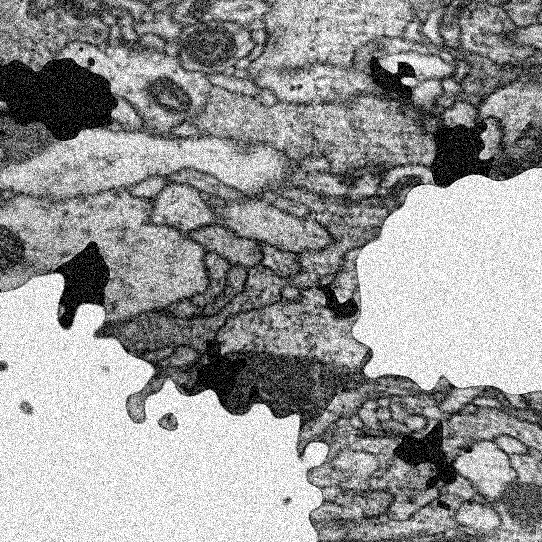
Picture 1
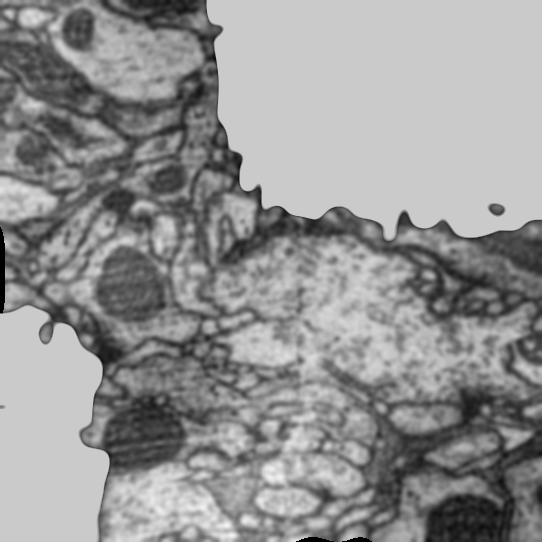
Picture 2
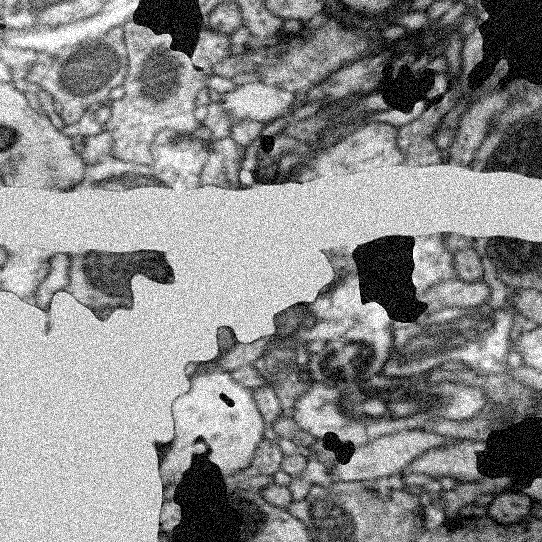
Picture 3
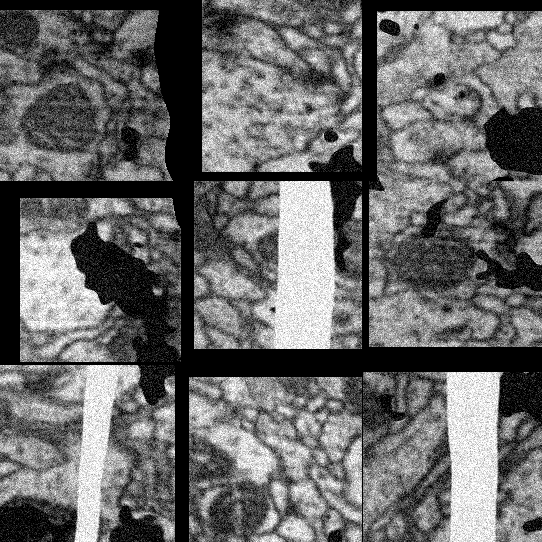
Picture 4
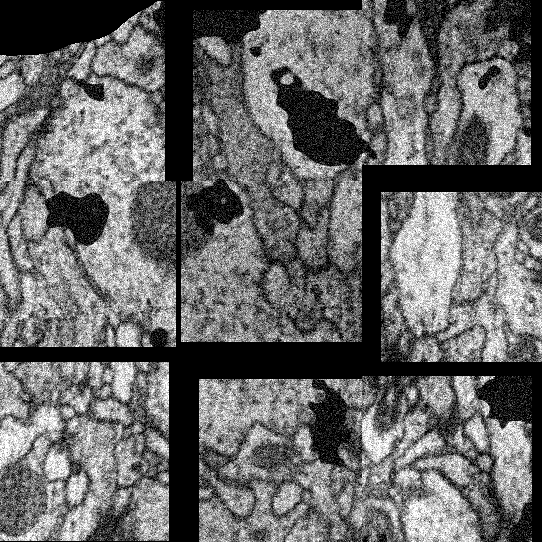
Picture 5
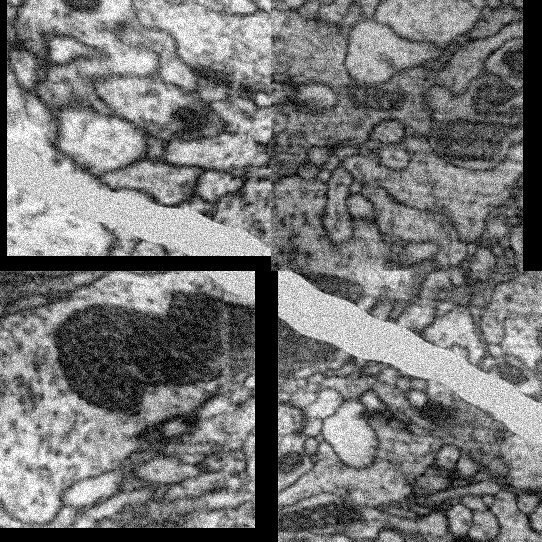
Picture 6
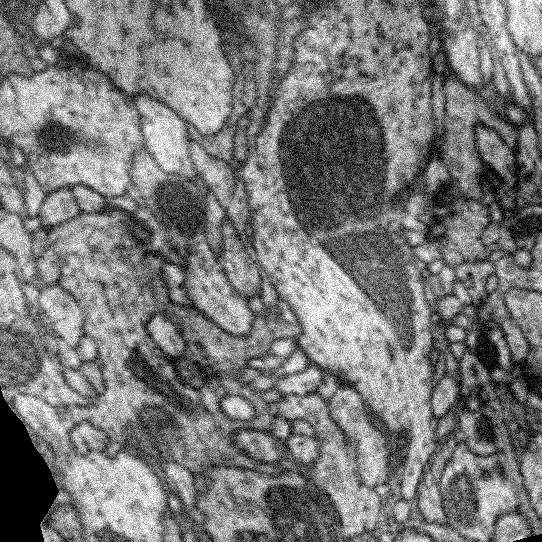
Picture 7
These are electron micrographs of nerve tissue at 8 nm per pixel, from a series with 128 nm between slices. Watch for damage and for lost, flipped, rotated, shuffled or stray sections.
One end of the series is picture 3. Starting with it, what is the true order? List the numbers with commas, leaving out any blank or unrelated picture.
3, 4, 2, 5, 1, 6, 7

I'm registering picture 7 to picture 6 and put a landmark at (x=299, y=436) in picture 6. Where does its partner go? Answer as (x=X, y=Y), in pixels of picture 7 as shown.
(x=484, y=249)

